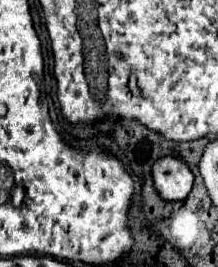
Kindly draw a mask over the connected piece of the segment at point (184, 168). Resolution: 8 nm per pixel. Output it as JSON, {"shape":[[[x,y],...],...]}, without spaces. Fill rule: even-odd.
{"shape":[[[161,157],[153,165],[153,183],[159,195],[167,201],[183,201],[193,187],[189,165],[177,157]]]}

